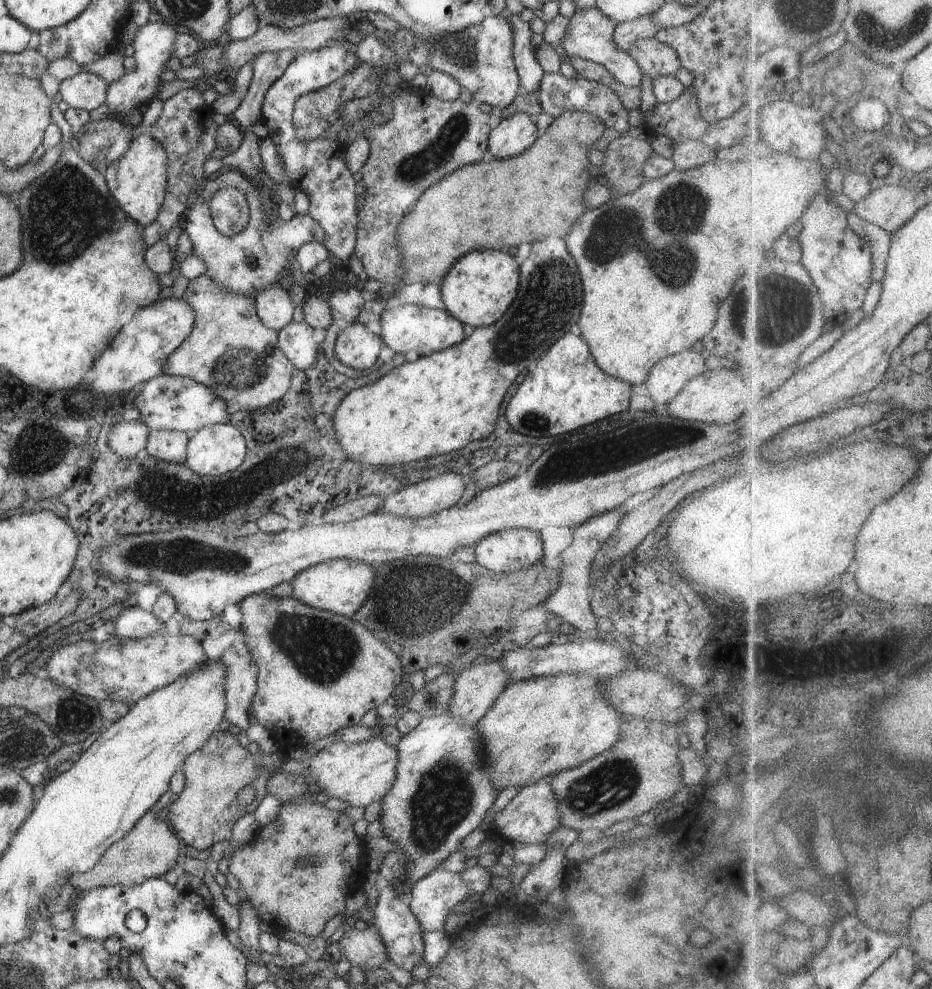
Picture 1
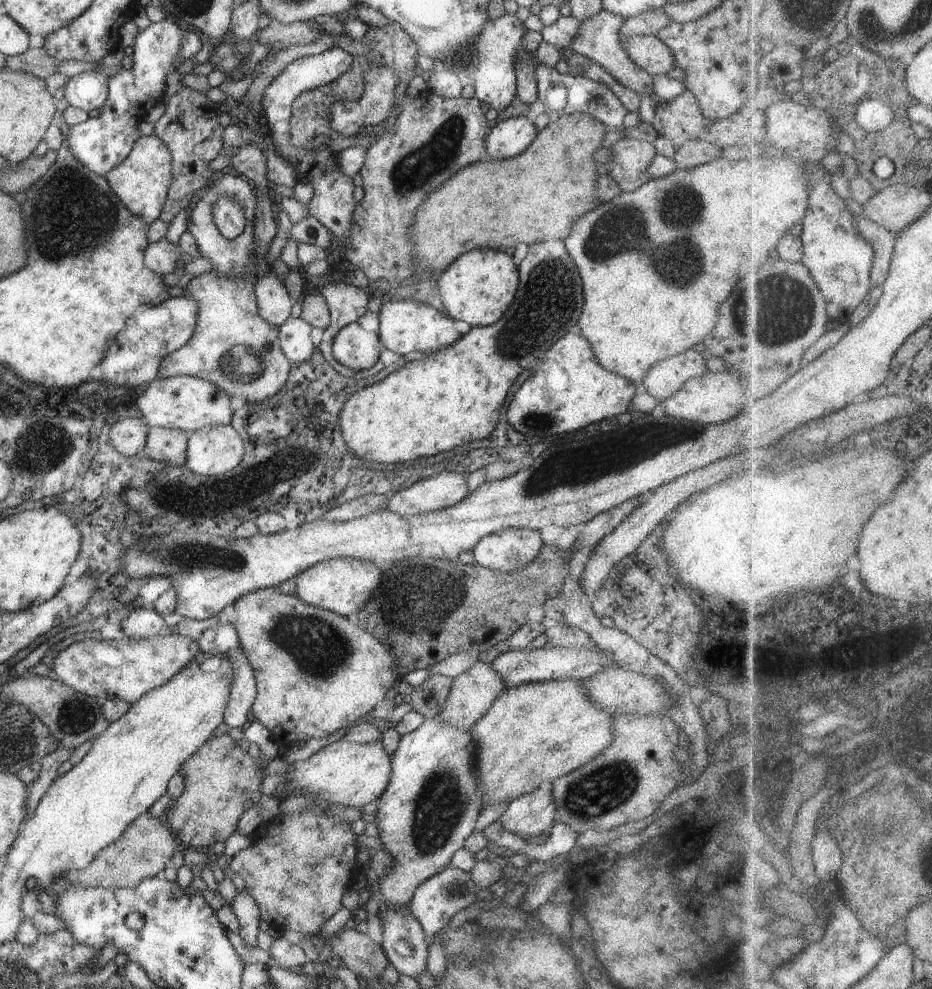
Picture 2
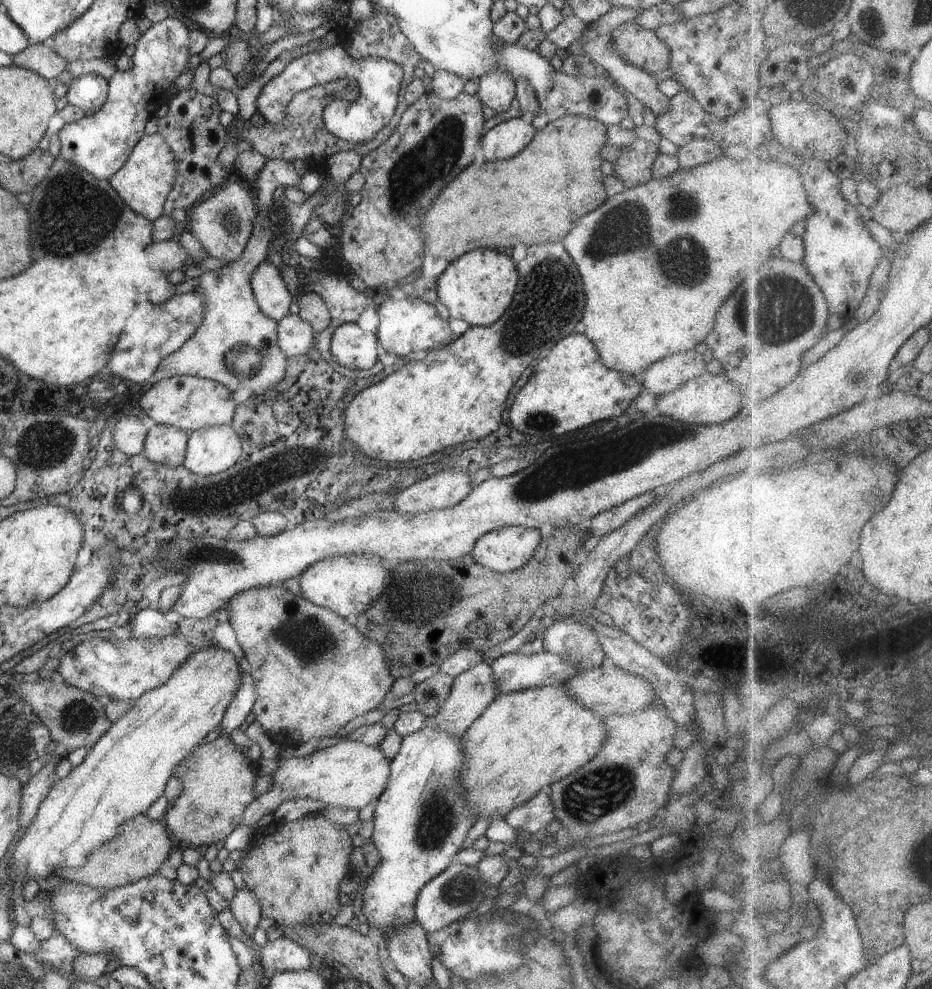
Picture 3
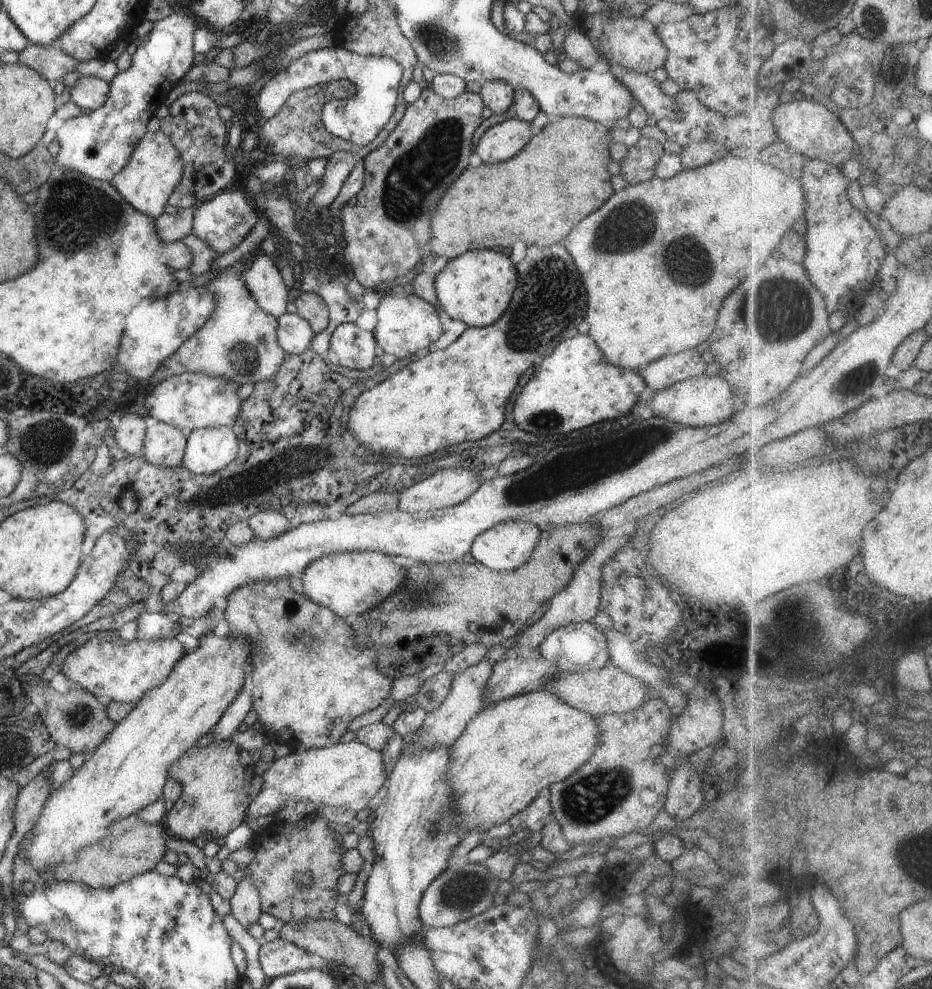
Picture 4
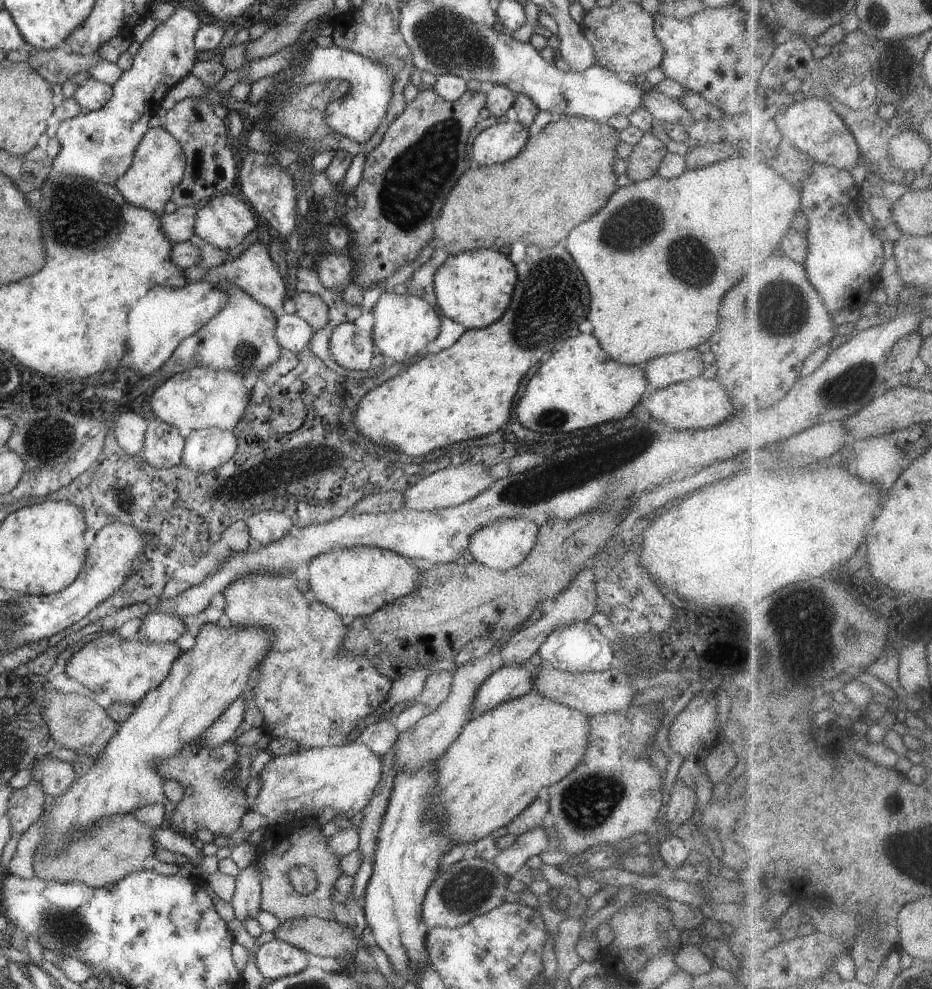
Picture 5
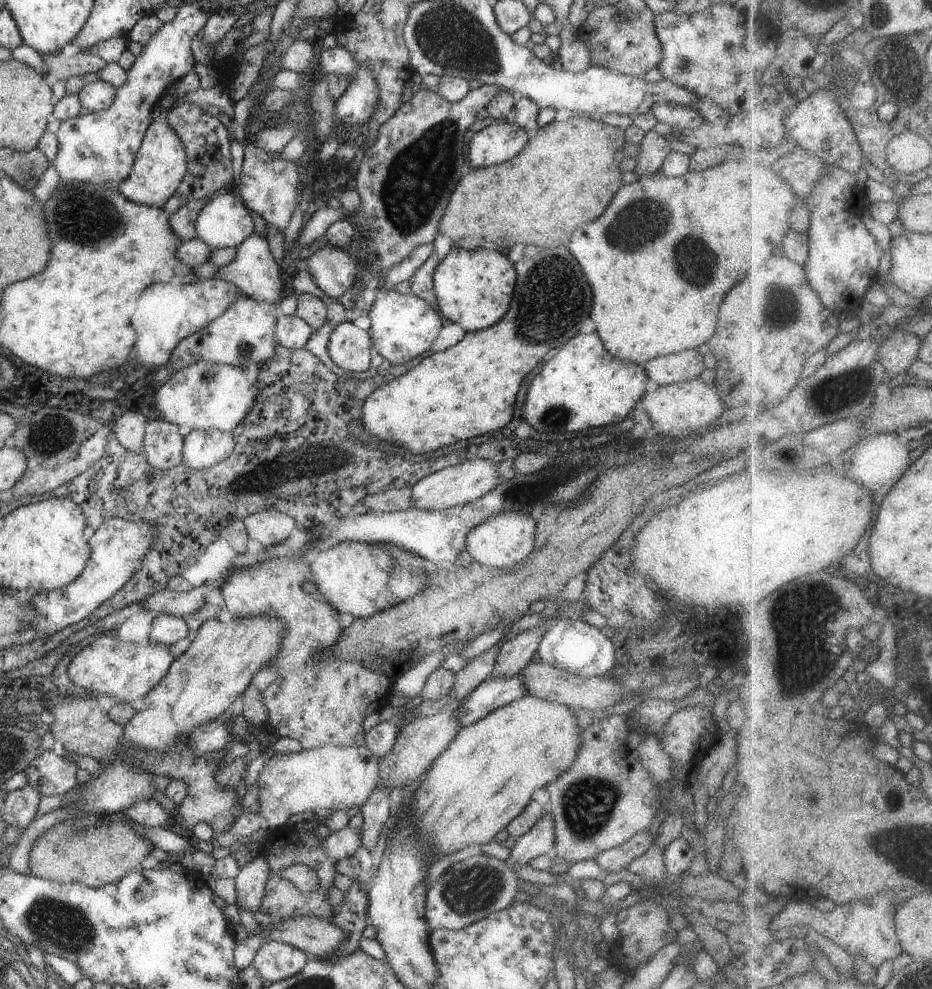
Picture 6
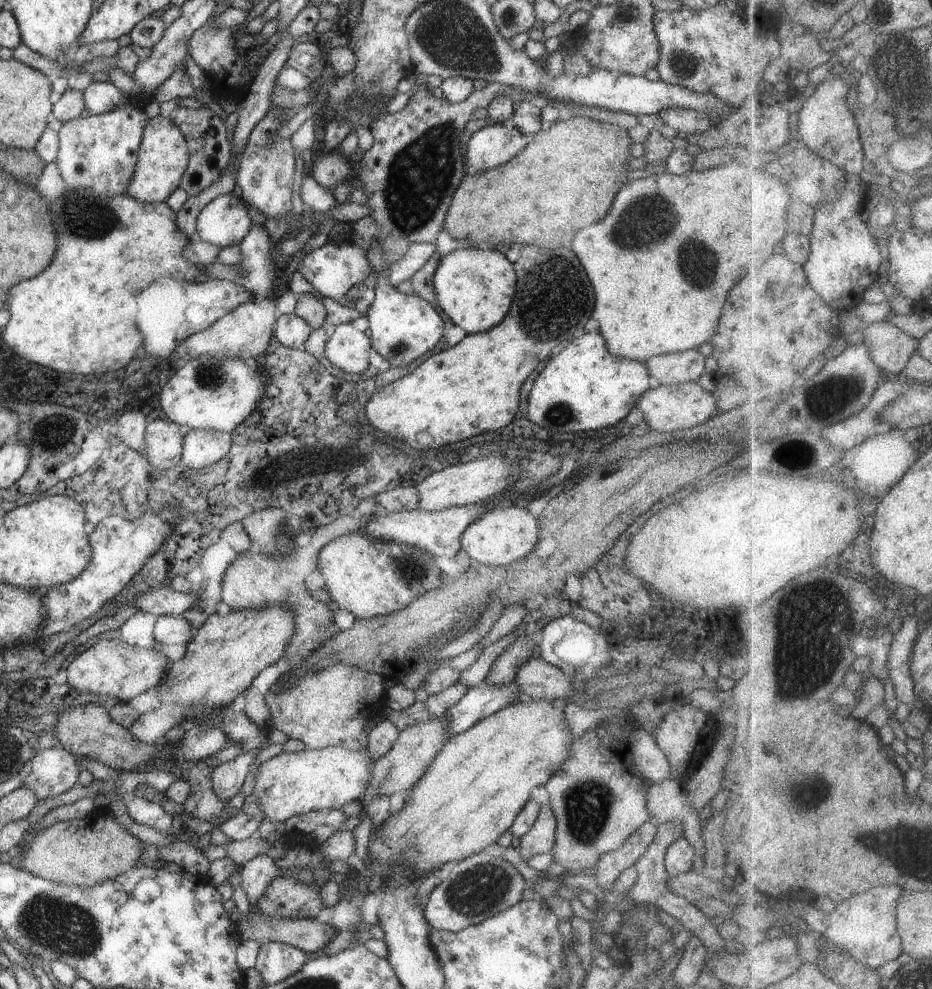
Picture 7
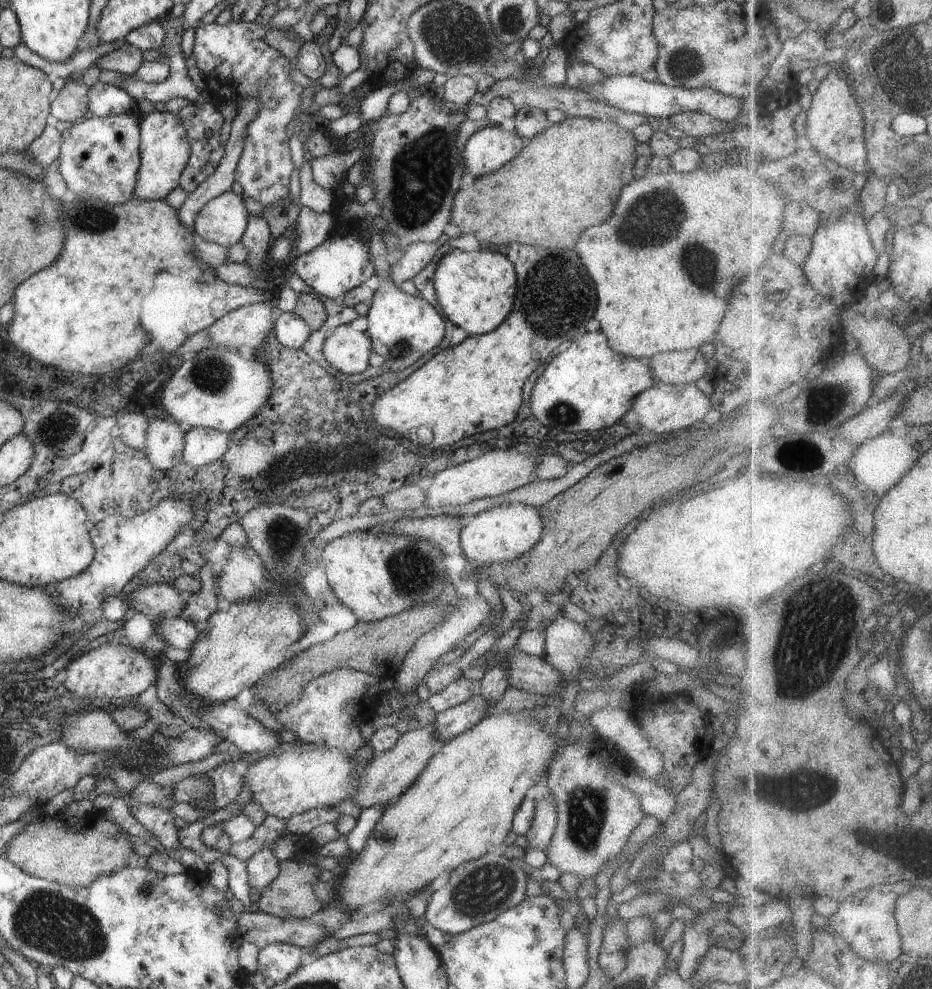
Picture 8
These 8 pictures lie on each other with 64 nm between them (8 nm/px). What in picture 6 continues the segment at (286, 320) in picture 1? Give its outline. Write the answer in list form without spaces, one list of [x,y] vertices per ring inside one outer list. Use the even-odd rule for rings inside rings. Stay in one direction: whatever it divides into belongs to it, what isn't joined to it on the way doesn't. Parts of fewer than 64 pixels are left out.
[[[254,232],[237,247],[237,250],[236,258],[227,266],[218,268],[218,274],[214,279],[230,282],[252,300],[277,303],[282,298],[281,292],[284,287],[281,280],[282,271],[270,252],[267,238],[262,238]]]

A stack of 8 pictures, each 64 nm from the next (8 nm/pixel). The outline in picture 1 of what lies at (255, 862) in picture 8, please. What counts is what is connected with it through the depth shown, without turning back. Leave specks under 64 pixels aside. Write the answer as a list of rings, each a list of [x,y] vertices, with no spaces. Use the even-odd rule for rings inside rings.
[[[247,899],[240,902],[237,906],[240,914],[240,928],[238,928],[238,938],[240,940],[240,949],[247,956],[249,962],[260,962],[260,922],[256,908],[250,904]]]

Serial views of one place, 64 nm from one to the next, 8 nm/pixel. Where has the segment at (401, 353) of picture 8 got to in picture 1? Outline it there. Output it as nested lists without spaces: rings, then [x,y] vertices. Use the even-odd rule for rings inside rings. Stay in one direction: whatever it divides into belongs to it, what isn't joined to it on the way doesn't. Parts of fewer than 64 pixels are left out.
[[[394,300],[388,305],[388,308],[380,316],[382,325],[383,344],[392,348],[395,353],[402,353],[414,350],[419,357],[431,355],[434,352],[452,348],[453,345],[460,344],[465,340],[469,333],[469,327],[460,320],[456,320],[452,314],[446,310],[430,309],[414,304],[400,305]]]

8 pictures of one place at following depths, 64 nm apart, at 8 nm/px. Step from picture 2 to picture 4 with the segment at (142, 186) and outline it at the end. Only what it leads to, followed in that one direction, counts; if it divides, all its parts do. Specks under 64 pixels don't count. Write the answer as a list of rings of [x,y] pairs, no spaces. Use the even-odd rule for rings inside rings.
[[[159,130],[148,132],[136,144],[126,167],[122,168],[109,184],[116,188],[116,192],[121,198],[137,212],[142,212],[156,220],[165,213],[168,198],[181,179],[182,160],[180,160],[180,154],[178,154],[176,146],[168,140],[168,136]]]

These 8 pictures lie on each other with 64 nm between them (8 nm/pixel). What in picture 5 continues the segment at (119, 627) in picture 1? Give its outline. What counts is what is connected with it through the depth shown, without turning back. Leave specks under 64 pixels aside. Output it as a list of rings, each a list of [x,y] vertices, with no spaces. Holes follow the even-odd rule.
[[[167,612],[147,613],[142,616],[142,641],[176,642],[186,632],[184,622]]]

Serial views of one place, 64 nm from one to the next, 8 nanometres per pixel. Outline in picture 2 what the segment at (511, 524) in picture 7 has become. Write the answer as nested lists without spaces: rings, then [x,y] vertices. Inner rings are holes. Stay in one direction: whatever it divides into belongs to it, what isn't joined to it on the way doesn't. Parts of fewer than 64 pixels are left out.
[[[508,528],[484,536],[471,552],[479,566],[498,572],[513,572],[533,562],[543,546],[540,531]]]

